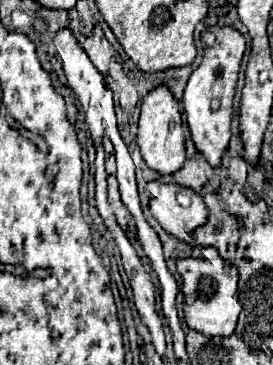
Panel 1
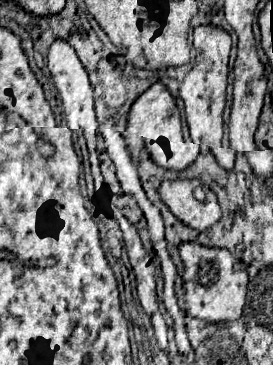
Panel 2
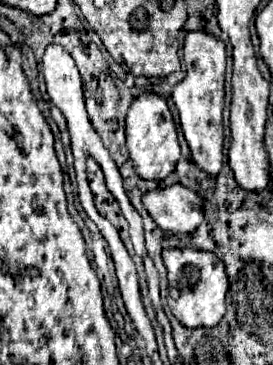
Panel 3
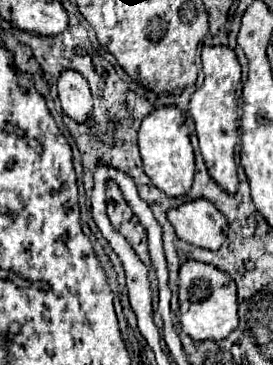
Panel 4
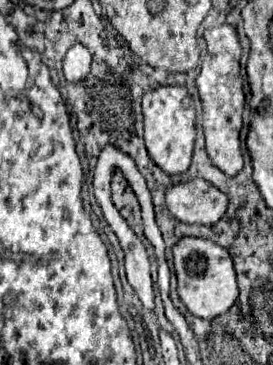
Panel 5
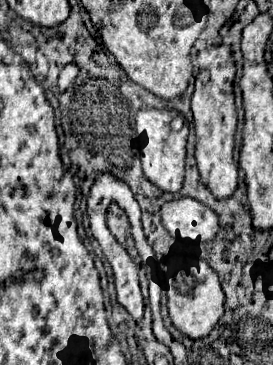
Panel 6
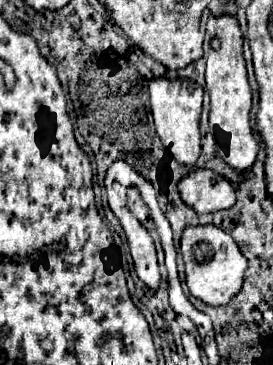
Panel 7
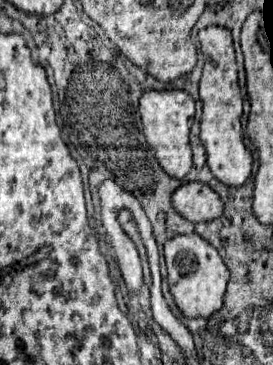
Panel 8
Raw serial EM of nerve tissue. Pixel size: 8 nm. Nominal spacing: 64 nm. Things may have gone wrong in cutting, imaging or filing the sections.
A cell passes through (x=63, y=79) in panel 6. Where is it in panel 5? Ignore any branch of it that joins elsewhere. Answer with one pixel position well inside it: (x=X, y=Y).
(x=77, y=65)

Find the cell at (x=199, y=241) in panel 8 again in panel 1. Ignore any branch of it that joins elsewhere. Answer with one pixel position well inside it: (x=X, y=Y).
(x=213, y=299)

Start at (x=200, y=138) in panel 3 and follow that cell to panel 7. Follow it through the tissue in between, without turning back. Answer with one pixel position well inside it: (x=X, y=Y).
(x=226, y=71)

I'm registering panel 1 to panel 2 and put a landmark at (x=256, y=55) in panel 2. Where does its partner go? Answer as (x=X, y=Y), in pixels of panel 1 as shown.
(x=270, y=57)

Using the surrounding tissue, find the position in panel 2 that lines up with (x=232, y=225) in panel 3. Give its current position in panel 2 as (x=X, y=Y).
(x=251, y=228)

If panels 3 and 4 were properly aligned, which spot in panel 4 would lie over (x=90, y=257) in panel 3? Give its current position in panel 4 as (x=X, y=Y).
(x=103, y=273)

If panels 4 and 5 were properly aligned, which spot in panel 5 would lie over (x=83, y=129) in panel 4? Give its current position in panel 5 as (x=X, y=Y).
(x=85, y=100)

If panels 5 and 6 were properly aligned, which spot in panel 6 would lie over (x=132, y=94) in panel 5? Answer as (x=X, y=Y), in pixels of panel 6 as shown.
(x=124, y=112)

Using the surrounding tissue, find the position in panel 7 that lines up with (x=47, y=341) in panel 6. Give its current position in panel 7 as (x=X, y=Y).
(x=69, y=311)

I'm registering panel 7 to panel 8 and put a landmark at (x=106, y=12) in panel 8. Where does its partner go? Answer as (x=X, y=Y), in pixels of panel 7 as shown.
(x=117, y=1)

